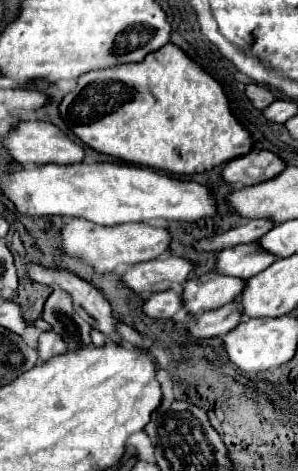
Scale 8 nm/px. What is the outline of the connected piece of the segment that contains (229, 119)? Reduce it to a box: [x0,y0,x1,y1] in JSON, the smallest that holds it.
[60,44,252,174]

